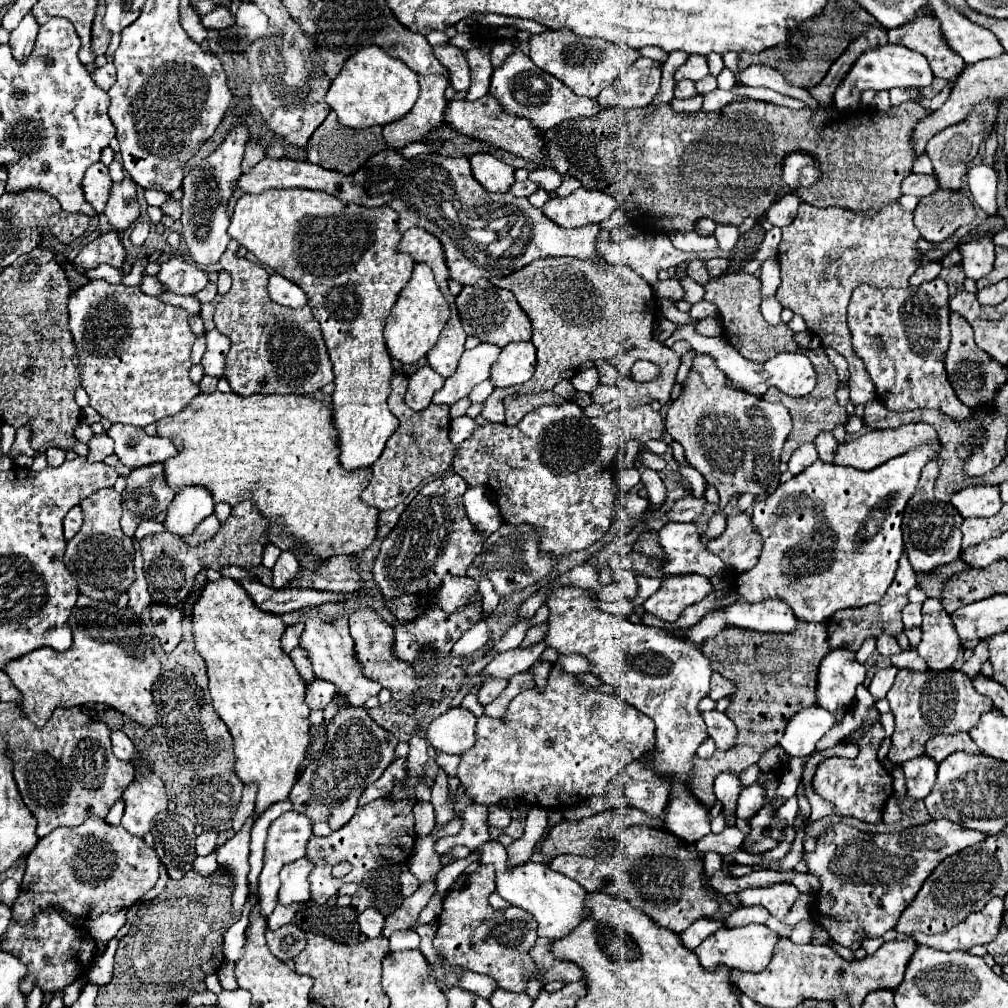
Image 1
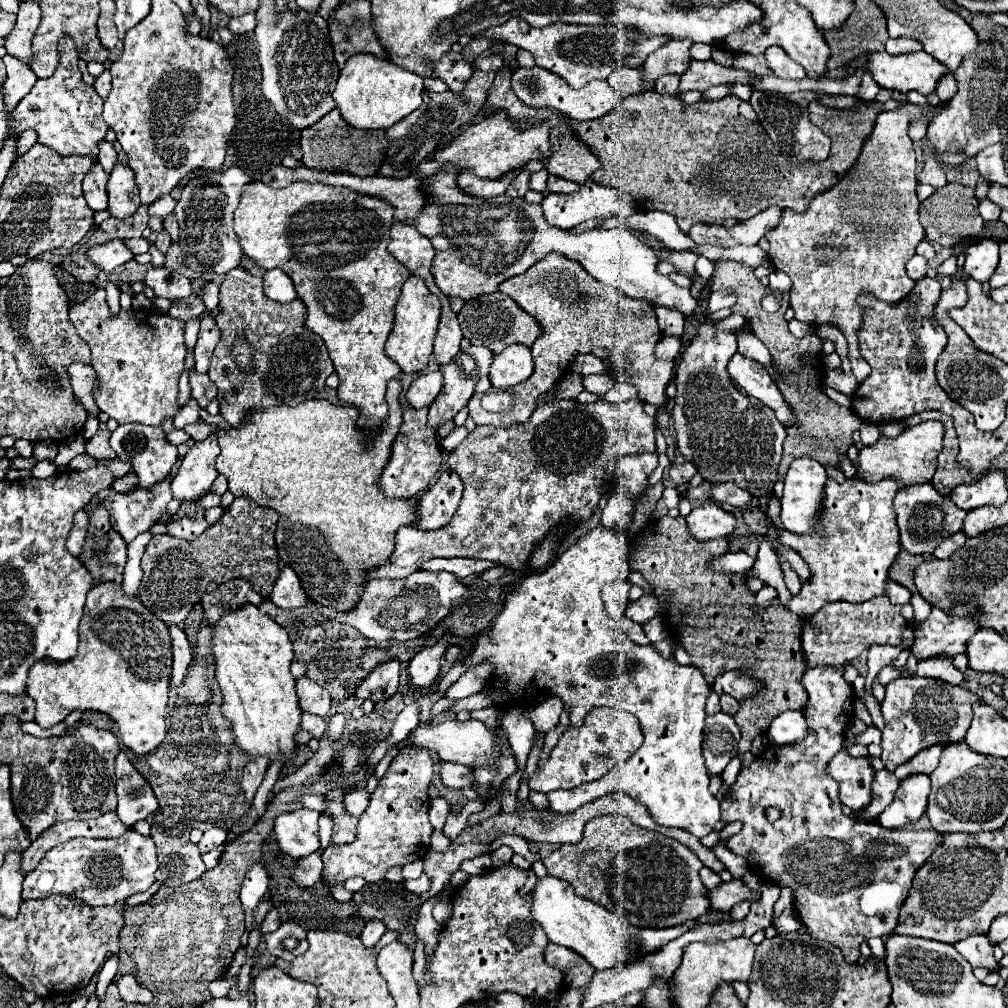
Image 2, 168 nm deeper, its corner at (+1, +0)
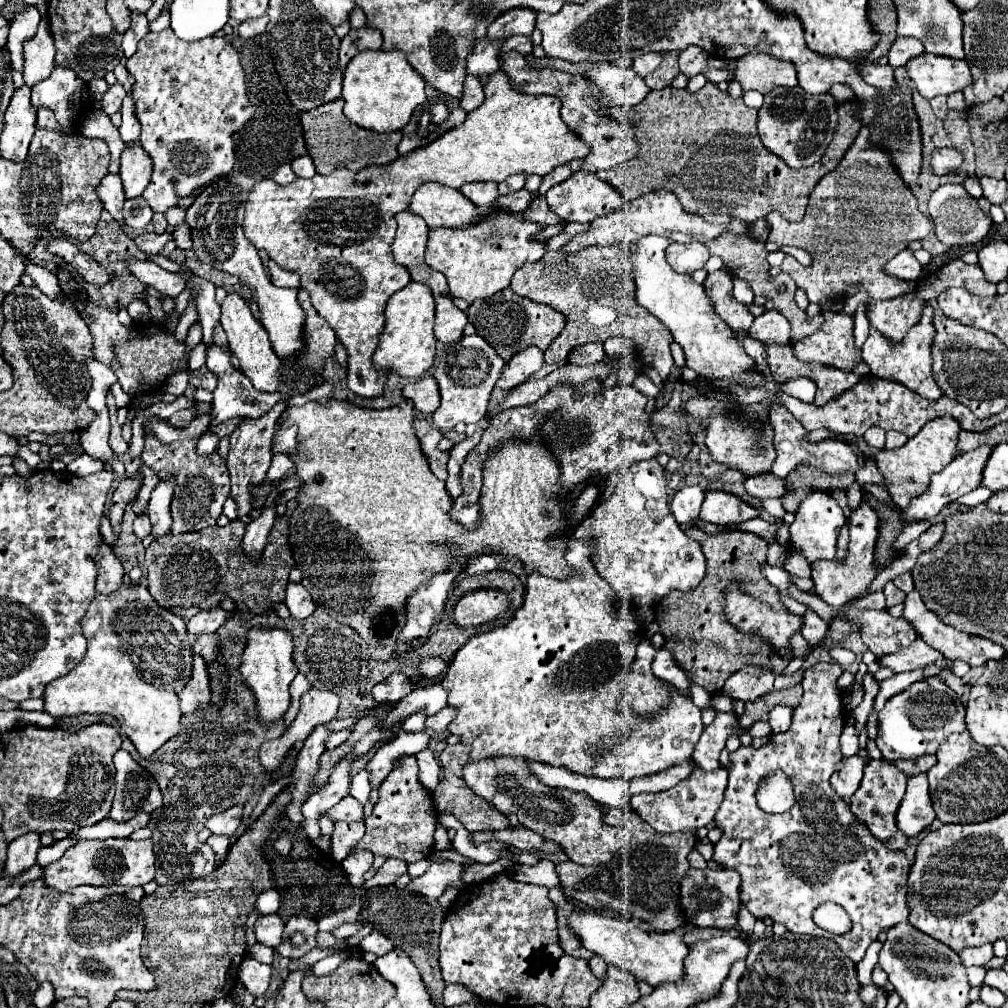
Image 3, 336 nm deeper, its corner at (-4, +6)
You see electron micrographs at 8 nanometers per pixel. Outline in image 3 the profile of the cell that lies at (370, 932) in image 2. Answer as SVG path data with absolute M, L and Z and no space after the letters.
M376 930L370 932L368 936L364 936L364 940L362 940L362 944L360 944L360 950L362 950L362 952L372 952L372 954L376 954L376 956L388 954L392 948L394 948L392 942L390 942L384 934L380 934L380 932L376 932Z

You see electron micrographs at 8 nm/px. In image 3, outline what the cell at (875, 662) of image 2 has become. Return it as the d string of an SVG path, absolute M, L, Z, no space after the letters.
M852 608L842 614L842 618L862 626L860 634L868 650L878 658L898 652L916 640L914 628L902 620L890 616L886 610L858 610Z

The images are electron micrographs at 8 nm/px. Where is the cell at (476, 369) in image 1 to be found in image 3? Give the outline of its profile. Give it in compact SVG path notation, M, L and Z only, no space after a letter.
M478 334L462 336L458 342L446 346L444 354L438 360L438 366L434 368L434 378L440 390L440 408L432 416L436 428L440 432L448 432L458 422L470 424L482 420L486 416L486 406L494 390L494 384L502 376L502 368L504 368L504 360Z

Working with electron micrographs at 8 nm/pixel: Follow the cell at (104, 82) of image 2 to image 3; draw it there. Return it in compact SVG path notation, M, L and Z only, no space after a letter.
M120 84L110 86L108 92L106 92L106 96L104 96L104 100L102 100L102 110L104 110L108 116L112 116L114 112L120 110L124 96L126 96L126 90L124 90Z

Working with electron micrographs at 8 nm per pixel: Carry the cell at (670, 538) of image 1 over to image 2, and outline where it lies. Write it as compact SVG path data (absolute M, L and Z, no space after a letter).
M717 504L699 506L687 516L687 528L699 542L713 540L717 536L727 536L735 530L735 524L735 518Z

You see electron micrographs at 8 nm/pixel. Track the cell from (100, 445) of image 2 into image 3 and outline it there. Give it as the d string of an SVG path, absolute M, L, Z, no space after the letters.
M108 390L108 408L110 408L110 448L116 454L124 454L128 450L128 444L122 438L122 426L116 422L116 410L118 410L118 406L116 406L114 396L112 396L110 390Z

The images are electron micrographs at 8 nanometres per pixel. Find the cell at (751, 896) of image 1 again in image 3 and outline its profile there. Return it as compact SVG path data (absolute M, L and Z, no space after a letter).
M690 868L686 878L682 878L680 886L680 906L682 912L686 914L686 922L700 928L720 928L720 930L734 928L740 912L738 886L740 886L740 874L734 870Z

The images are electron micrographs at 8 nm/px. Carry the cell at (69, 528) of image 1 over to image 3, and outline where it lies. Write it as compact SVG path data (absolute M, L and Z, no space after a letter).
M102 542L98 548L98 580L96 580L96 592L98 594L112 594L114 590L118 590L118 586L122 586L122 564L120 560L114 556L112 548Z

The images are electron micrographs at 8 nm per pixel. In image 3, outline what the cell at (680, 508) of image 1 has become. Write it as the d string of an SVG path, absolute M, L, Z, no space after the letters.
M772 472L750 476L750 478L746 478L744 486L752 496L758 496L762 500L764 498L782 498L788 492L786 478L778 478Z

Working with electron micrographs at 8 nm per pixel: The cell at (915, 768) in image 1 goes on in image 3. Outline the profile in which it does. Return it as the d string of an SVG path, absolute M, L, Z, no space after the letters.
M926 774L910 776L904 800L898 808L896 824L906 836L918 836L924 828L934 822L936 814L928 794L928 780Z

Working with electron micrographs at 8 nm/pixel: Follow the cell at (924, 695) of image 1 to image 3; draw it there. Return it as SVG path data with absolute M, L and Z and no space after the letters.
M940 678L914 682L908 690L892 696L886 702L884 710L878 712L876 746L888 762L894 762L898 758L914 760L924 754L936 754L938 746L950 734L966 730L964 714L966 710L960 698L956 698L954 692Z

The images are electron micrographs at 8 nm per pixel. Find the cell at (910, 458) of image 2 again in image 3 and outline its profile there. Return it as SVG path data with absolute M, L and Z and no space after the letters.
M942 416L936 420L930 420L914 438L910 438L902 448L898 450L882 450L876 456L876 464L880 474L886 478L892 502L904 508L912 498L926 492L926 486L930 486L930 476L934 472L944 470L954 456L958 456L956 444L958 444L958 432L960 424L952 416Z

